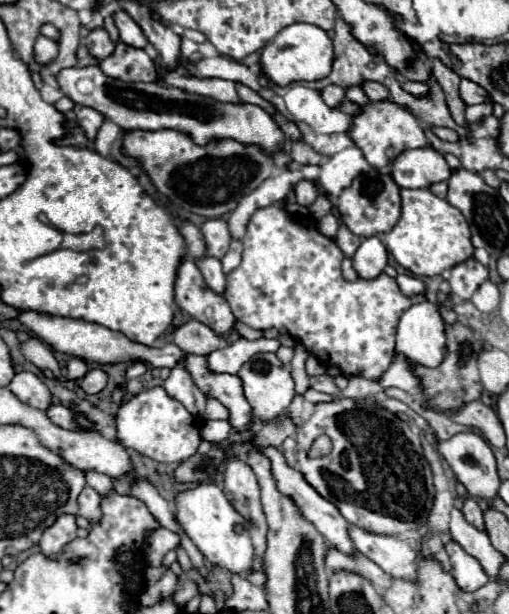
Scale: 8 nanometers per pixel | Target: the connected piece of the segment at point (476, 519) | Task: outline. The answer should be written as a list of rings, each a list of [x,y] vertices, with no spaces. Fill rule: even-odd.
[[[467,499],[465,503],[463,503],[463,515],[465,515],[465,519],[467,519],[467,523],[471,523],[475,529],[479,529],[479,531],[485,531],[485,523],[483,523],[483,511],[481,511],[481,507],[477,505],[477,501],[473,501],[473,499]]]

